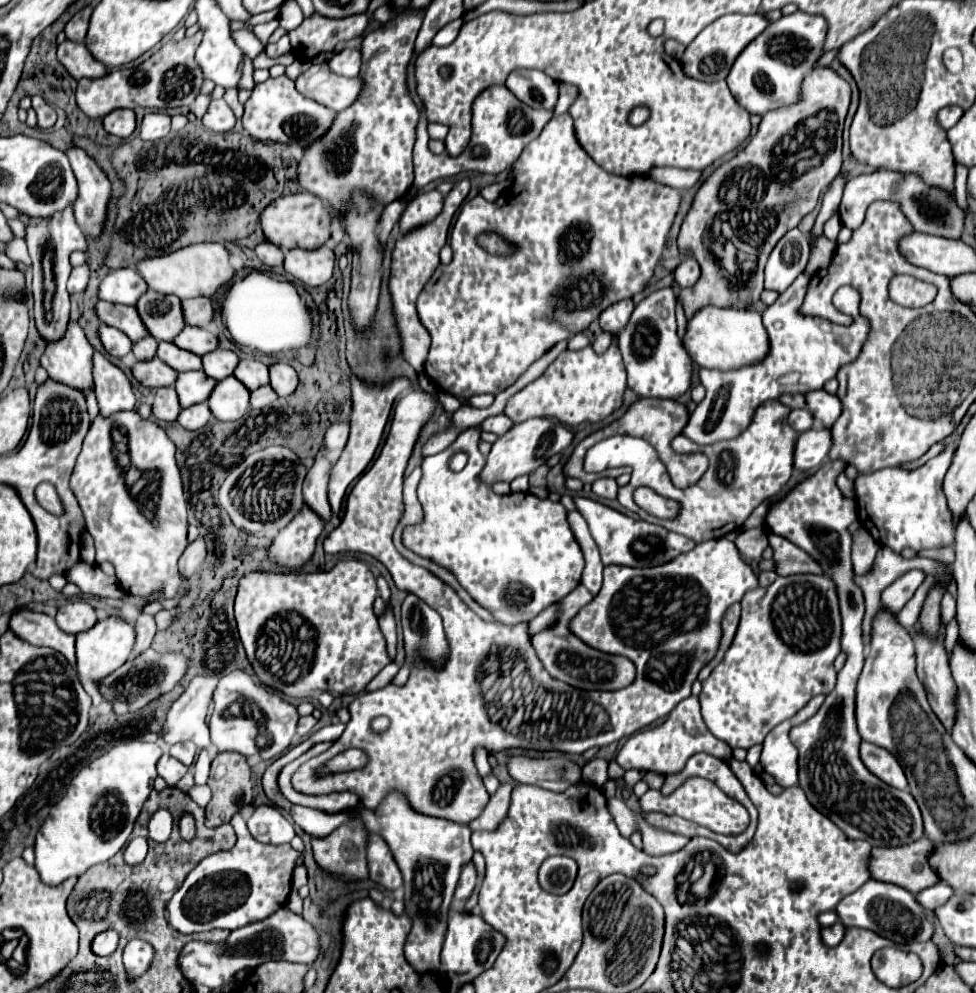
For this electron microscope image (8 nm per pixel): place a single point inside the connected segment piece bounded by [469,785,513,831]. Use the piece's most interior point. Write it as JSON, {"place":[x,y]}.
{"place":[496,811]}

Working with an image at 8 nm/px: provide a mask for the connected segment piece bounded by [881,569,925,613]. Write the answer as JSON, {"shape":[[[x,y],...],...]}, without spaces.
{"shape":[[[919,569],[907,571],[899,579],[895,579],[887,589],[883,589],[883,593],[881,593],[881,605],[887,607],[891,613],[901,611],[901,607],[913,597],[913,593],[923,583],[923,579],[925,579],[923,571],[919,571]]]}

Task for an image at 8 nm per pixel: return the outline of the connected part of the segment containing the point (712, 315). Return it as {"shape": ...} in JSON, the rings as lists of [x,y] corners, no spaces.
{"shape":[[[703,307],[693,315],[693,319],[689,319],[683,345],[689,357],[699,367],[727,371],[743,365],[753,365],[765,359],[765,355],[769,353],[769,335],[761,323],[761,315],[755,311]]]}

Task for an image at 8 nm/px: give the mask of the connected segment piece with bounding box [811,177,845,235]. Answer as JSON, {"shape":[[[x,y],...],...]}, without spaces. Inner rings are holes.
{"shape":[[[837,177],[829,191],[825,193],[825,199],[823,199],[823,205],[821,205],[821,211],[817,215],[817,221],[815,221],[815,227],[813,227],[813,235],[821,235],[823,233],[823,223],[837,211],[839,207],[839,201],[841,201],[841,193],[843,193],[843,187],[845,187],[845,181],[841,177]]]}

